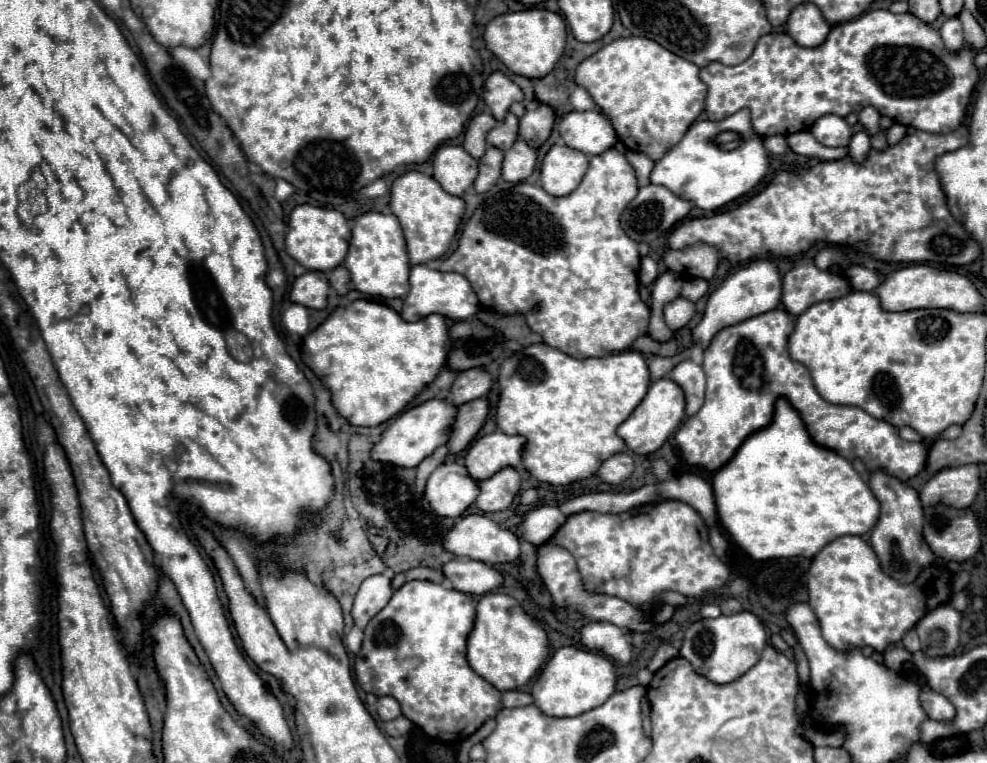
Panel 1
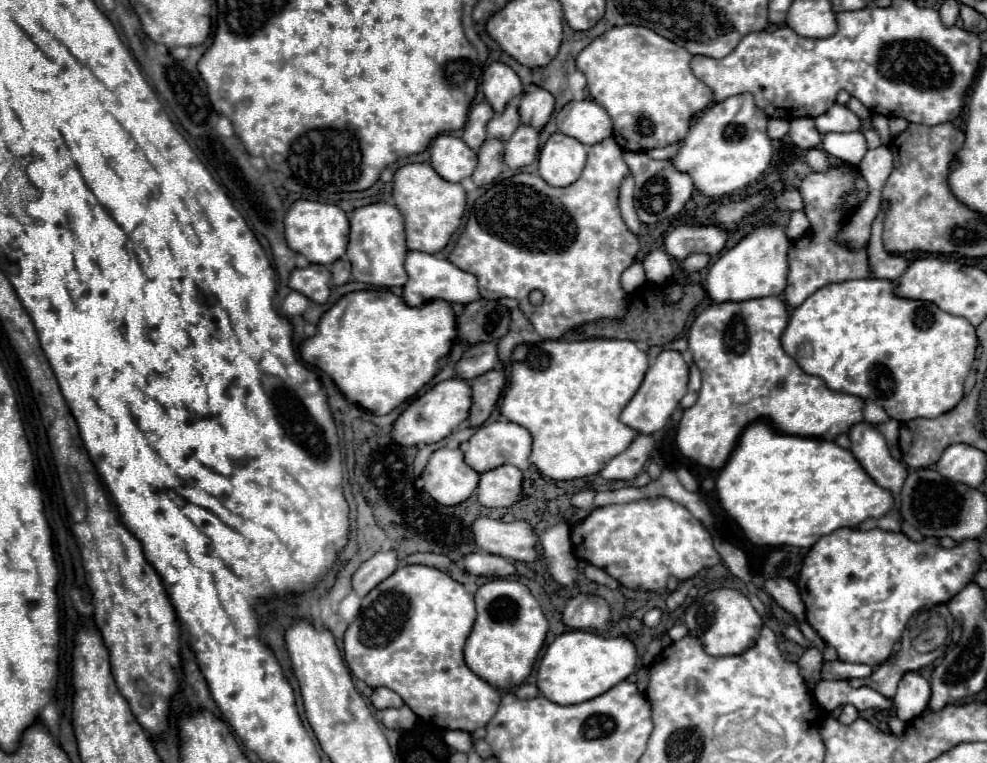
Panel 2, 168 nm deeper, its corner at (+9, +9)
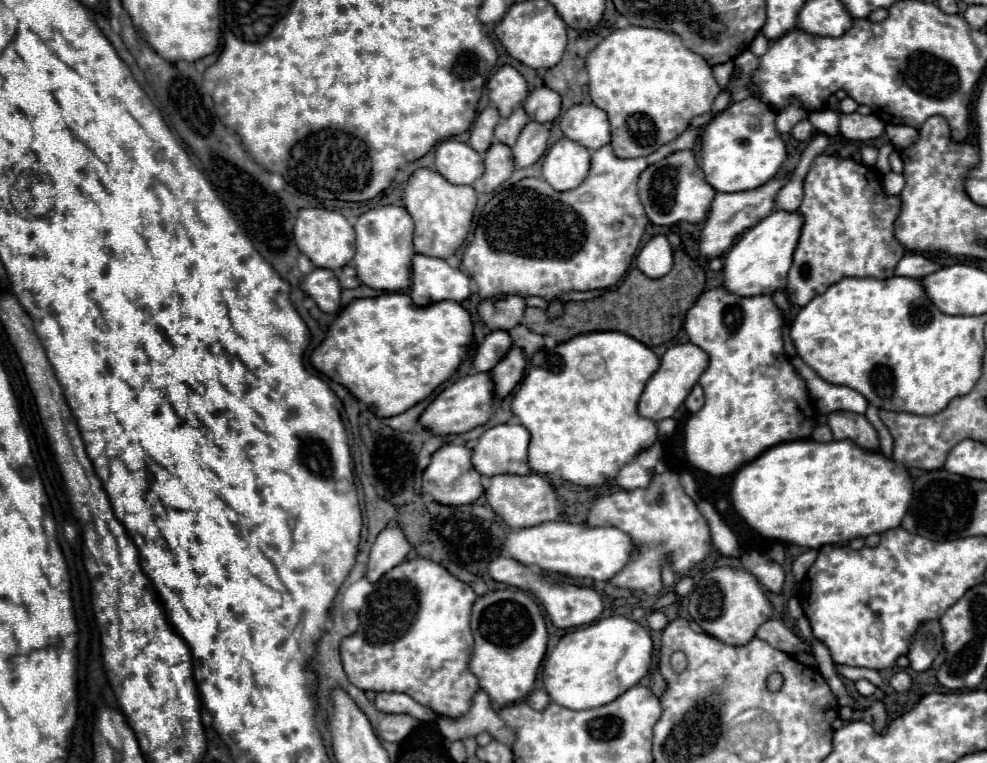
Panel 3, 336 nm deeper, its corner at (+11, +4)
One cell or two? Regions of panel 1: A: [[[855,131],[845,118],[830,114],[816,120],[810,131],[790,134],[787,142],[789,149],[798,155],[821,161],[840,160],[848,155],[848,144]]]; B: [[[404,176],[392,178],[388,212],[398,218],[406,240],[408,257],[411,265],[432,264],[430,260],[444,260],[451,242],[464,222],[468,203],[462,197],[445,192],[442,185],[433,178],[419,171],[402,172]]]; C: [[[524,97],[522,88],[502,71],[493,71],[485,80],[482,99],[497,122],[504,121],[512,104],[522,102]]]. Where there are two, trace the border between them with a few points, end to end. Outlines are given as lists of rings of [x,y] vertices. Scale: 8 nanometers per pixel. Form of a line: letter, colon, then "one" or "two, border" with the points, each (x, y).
A: two, border (808, 131), (826, 145), (847, 147)
B: one
C: one

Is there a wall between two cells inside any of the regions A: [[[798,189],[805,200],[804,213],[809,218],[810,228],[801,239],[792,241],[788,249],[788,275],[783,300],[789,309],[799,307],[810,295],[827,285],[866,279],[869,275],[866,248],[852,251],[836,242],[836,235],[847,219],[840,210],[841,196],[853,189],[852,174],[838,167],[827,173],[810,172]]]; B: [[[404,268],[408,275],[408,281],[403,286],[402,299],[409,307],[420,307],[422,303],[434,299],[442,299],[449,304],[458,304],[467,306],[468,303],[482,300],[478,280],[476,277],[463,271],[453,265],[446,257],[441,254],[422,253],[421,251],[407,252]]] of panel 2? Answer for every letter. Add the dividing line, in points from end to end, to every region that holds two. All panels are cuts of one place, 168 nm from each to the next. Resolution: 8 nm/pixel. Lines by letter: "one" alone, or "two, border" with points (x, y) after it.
A: one
B: one

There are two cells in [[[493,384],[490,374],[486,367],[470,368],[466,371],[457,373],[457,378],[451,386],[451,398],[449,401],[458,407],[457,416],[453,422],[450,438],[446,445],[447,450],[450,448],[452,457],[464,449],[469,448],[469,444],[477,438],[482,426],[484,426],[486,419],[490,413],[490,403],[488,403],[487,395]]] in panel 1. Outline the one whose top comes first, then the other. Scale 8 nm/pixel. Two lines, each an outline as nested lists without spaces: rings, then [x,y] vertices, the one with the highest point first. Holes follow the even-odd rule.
[[[486,367],[470,368],[457,373],[457,378],[451,386],[451,398],[449,401],[457,407],[466,404],[470,400],[488,395],[493,384]]]
[[[484,395],[458,407],[446,445],[447,450],[450,448],[450,456],[454,457],[457,453],[468,449],[469,444],[477,438],[478,432],[484,426],[490,413],[491,404],[488,402],[487,395]]]

